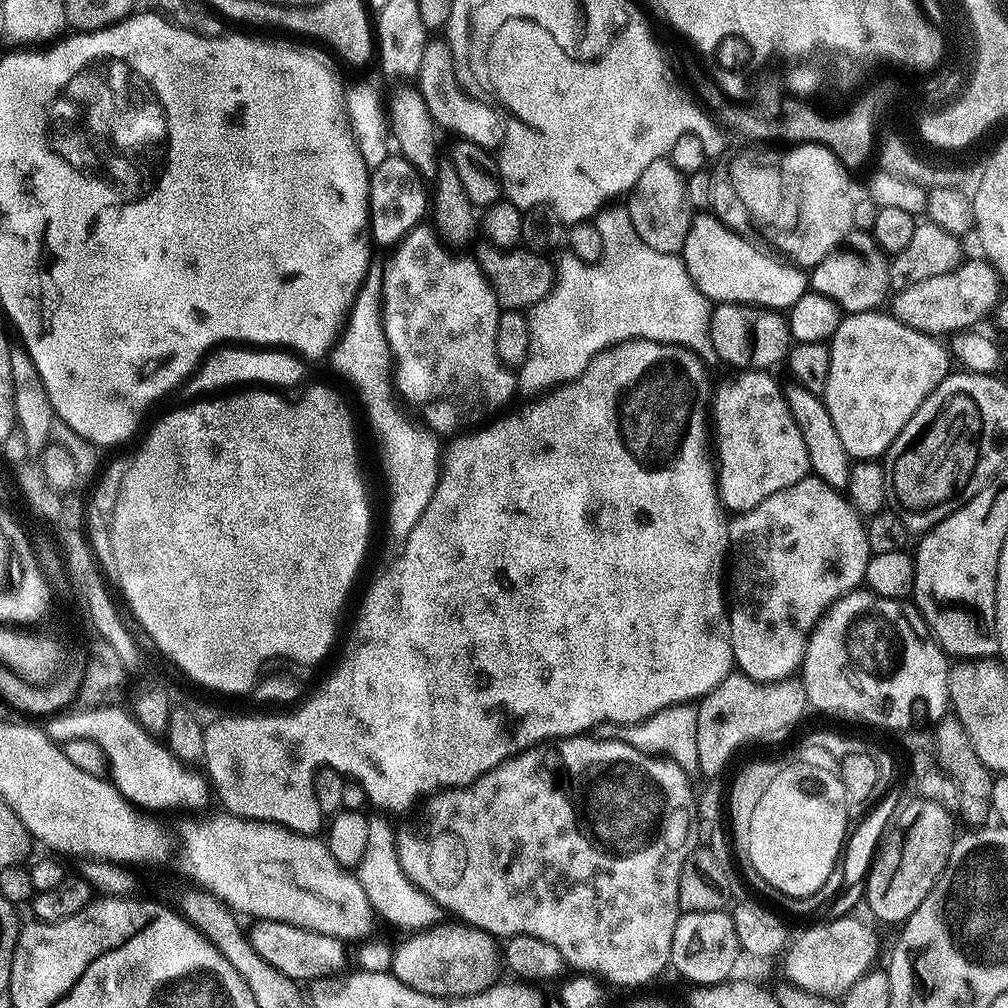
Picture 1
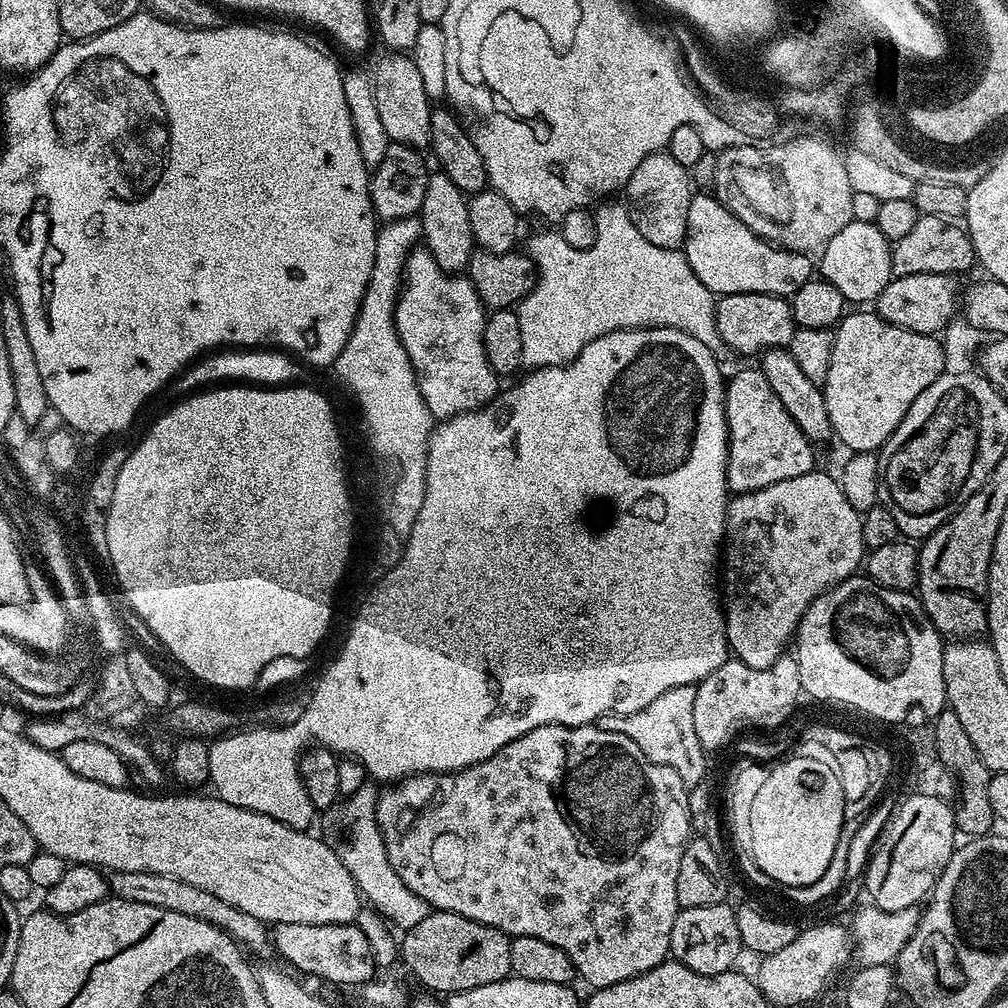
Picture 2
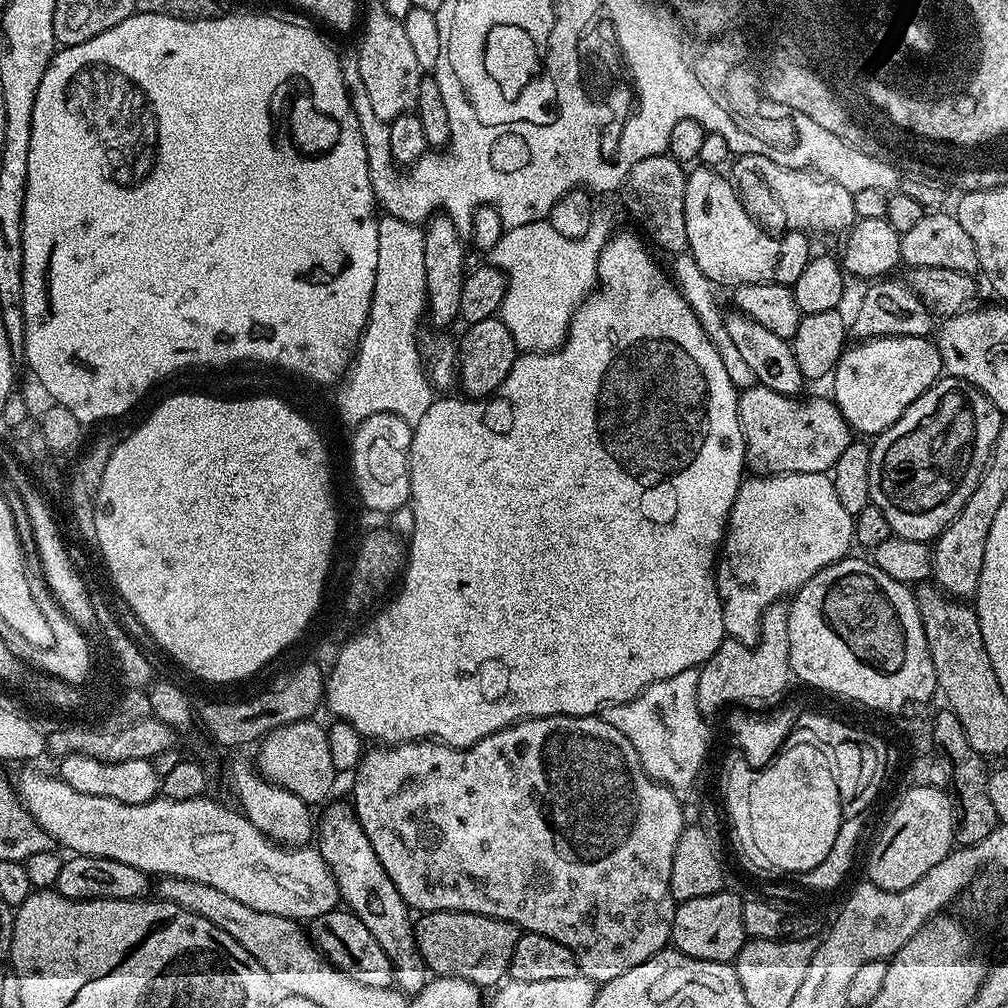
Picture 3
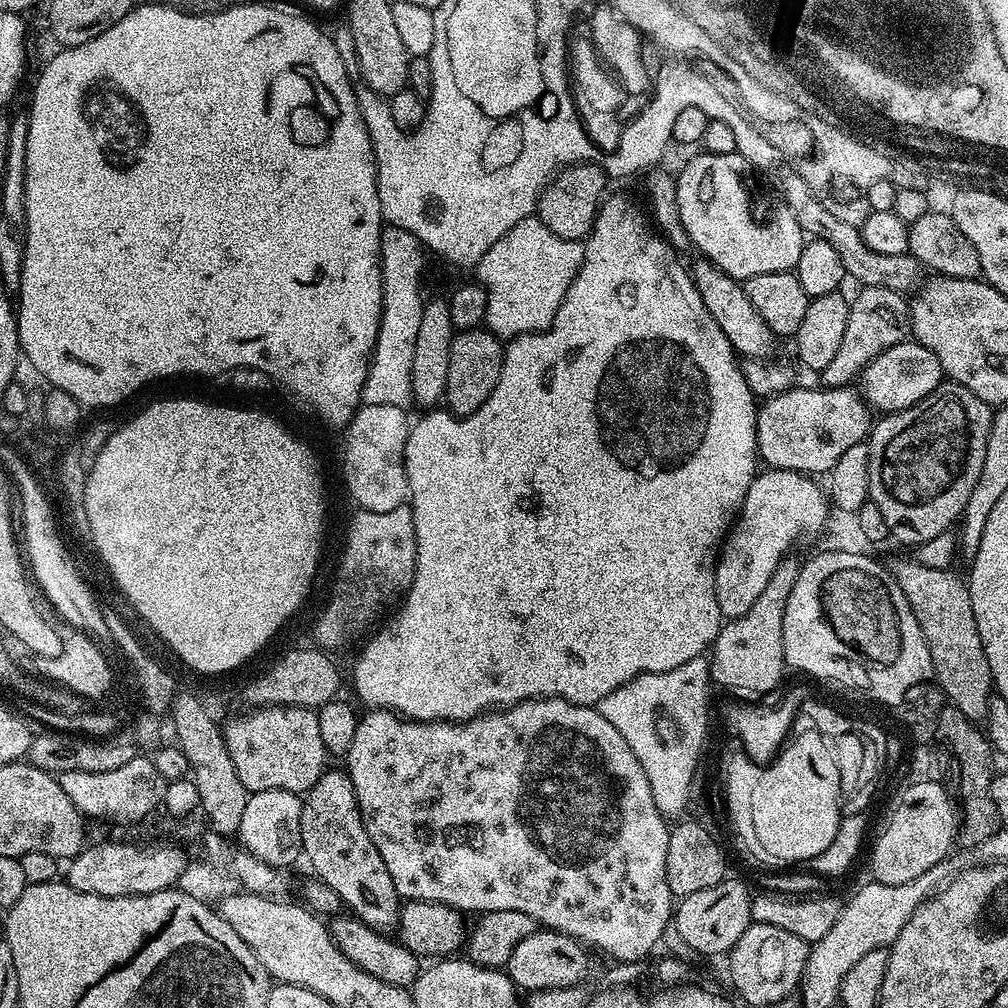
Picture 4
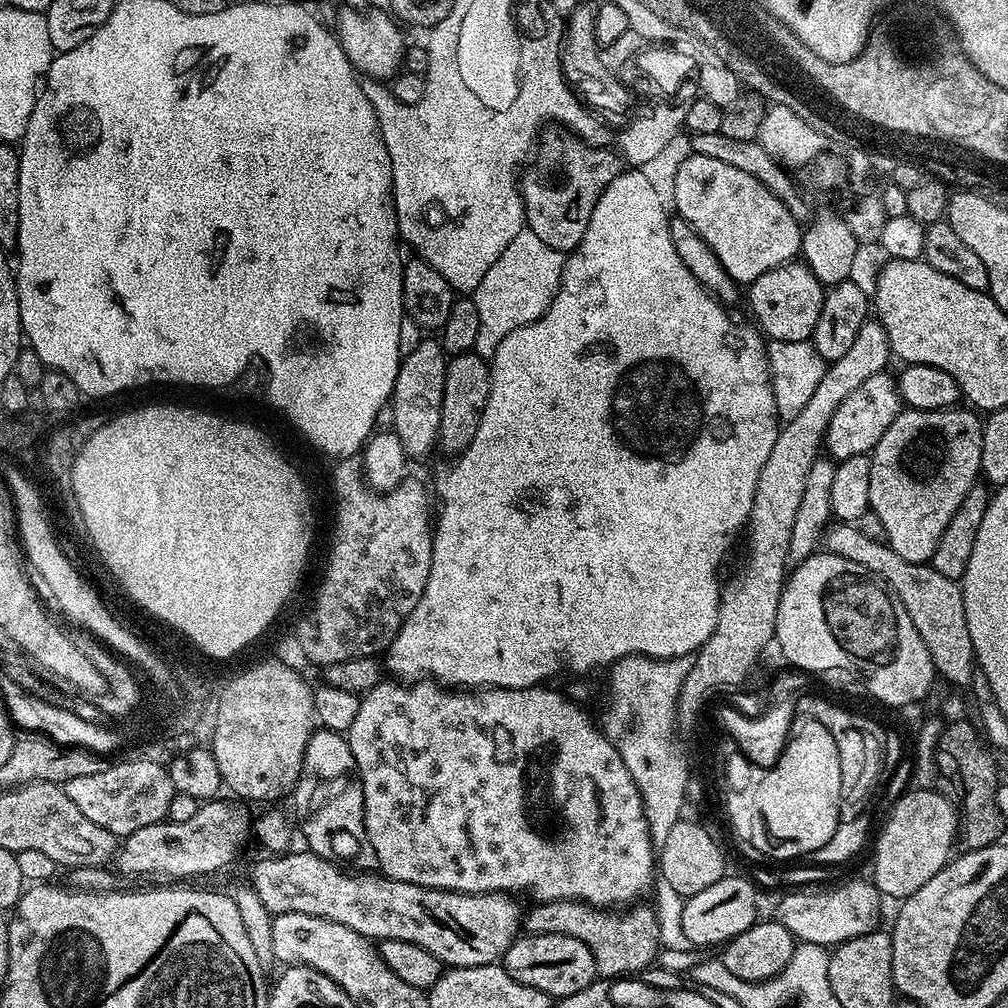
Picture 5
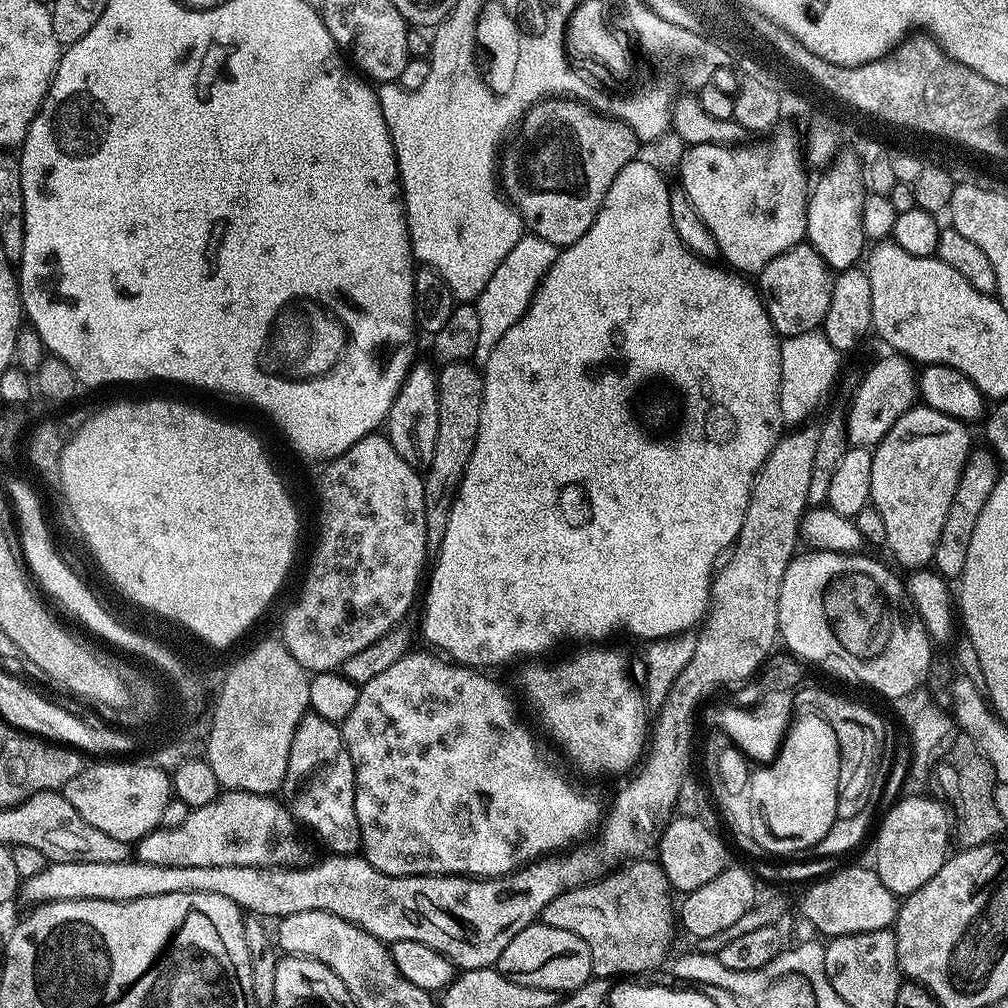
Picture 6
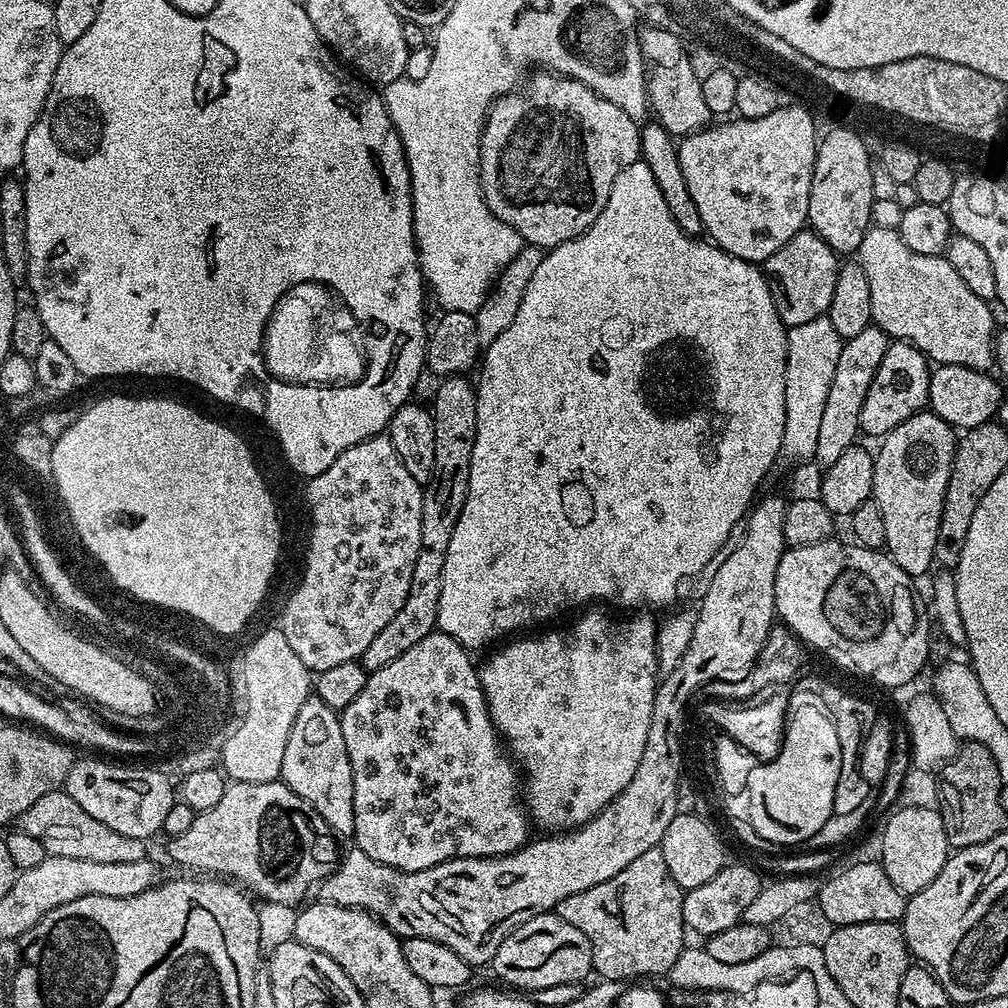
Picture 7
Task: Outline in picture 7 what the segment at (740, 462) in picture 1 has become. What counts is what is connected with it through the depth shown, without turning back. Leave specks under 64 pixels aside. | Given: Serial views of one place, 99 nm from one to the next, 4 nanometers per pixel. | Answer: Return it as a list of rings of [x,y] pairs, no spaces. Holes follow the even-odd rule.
[[[892,340],[886,350],[886,358],[882,358],[882,366],[878,366],[878,374],[874,374],[874,382],[870,382],[866,402],[862,402],[861,433],[865,437],[868,435],[883,438],[887,432],[894,430],[894,426],[906,422],[906,418],[928,408],[929,390],[928,357],[923,352],[919,352],[913,344],[907,344],[904,340]]]

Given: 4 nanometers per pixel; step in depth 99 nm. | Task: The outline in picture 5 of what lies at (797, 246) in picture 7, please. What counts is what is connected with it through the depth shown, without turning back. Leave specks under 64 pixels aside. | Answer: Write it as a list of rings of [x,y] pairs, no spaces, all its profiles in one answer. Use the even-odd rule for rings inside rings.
[[[803,262],[779,264],[777,268],[766,270],[746,288],[746,304],[756,315],[759,331],[774,340],[811,341],[814,326],[818,324],[818,314],[822,312],[825,285]]]

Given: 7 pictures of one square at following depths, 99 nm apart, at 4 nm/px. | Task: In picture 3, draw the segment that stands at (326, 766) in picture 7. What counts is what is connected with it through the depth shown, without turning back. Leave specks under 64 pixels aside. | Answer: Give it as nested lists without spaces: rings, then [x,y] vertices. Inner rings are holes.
[[[332,803],[323,805],[324,813],[315,821],[314,847],[326,862],[347,911],[354,913],[362,926],[374,934],[378,946],[386,950],[386,958],[392,963],[393,985],[405,997],[416,996],[428,985],[430,973],[416,950],[414,920],[408,917],[409,906],[402,894],[398,894],[394,882],[390,882],[390,874],[382,870],[382,862],[378,862],[378,854],[374,854],[374,846],[370,846],[370,838],[366,838],[366,830],[362,830],[355,811],[347,803]]]

